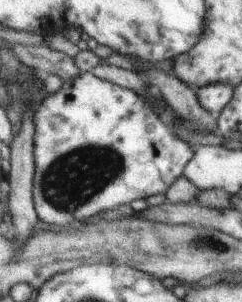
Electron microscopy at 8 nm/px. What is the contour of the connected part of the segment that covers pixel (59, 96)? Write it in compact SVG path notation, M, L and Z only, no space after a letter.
M84 71L76 80L66 80L61 88L54 94L43 95L42 100L37 104L34 111L34 124L36 124L36 134L34 134L34 154L36 161L36 176L34 178L34 200L42 225L47 228L68 228L77 221L87 220L92 216L98 216L106 210L116 210L124 204L130 204L138 198L148 198L156 194L164 194L166 189L172 185L178 172L182 172L184 162L188 162L186 150L180 150L180 140L172 138L172 132L164 128L162 122L152 114L150 106L142 100L135 90L114 84L108 80L94 76L90 71Z

